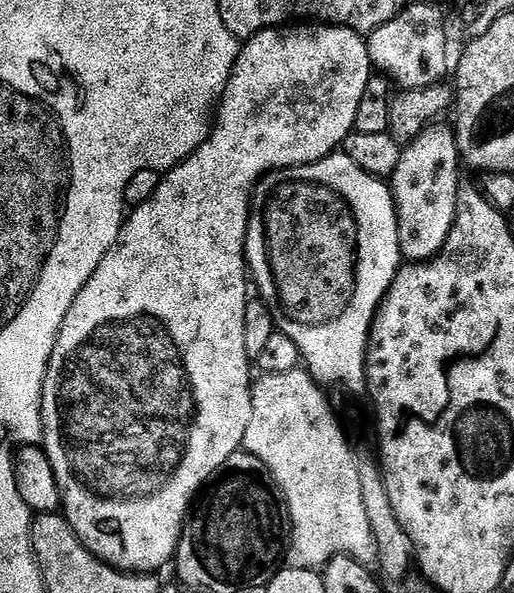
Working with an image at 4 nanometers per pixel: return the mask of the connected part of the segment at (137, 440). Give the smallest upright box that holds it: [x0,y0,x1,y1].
[41,21,373,573]

